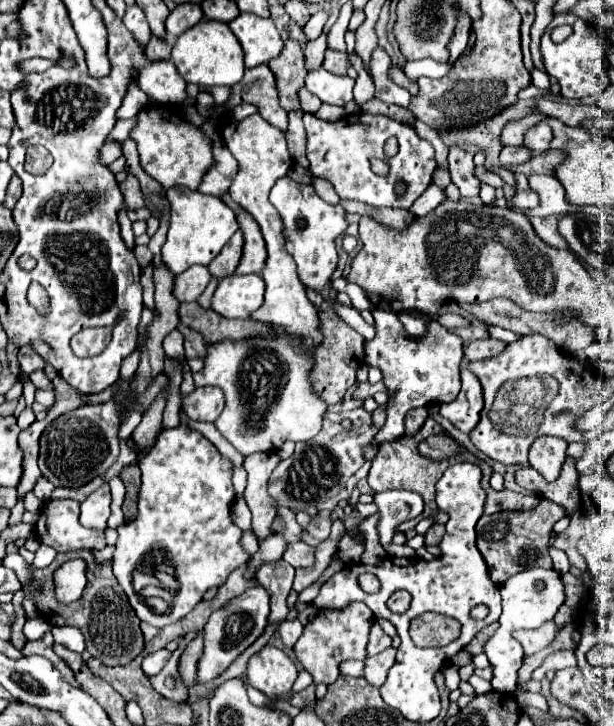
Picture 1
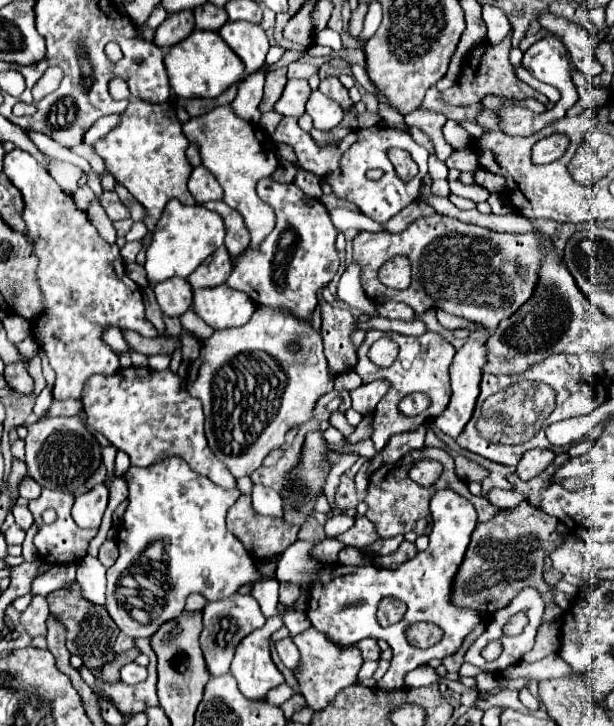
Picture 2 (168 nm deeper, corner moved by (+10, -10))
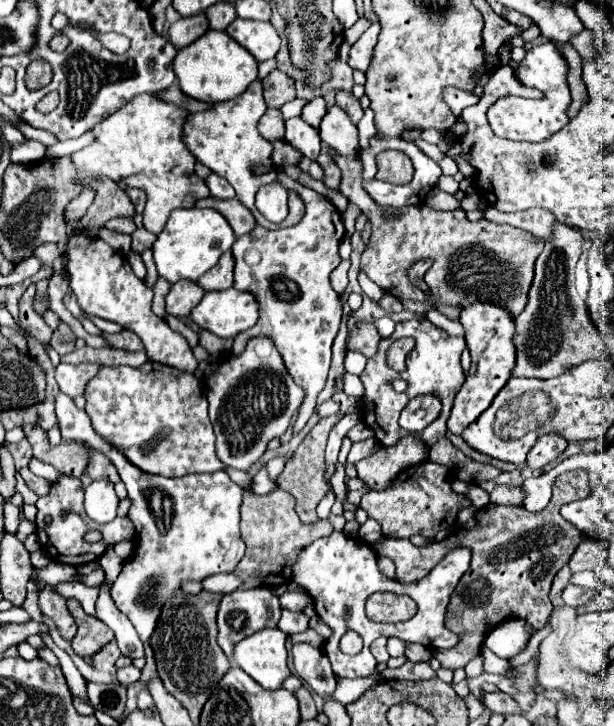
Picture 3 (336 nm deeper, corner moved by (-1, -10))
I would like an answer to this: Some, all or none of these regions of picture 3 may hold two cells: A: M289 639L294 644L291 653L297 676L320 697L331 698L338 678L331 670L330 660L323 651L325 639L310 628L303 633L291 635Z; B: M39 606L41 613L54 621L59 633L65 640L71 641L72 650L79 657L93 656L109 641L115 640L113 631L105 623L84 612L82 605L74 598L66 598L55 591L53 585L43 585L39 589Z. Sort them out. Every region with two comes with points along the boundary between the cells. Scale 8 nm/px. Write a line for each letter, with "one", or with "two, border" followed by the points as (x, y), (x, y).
A: two, border (294, 644), (306, 642), (322, 648)
B: two, border (67, 598), (66, 606), (76, 626), (76, 632), (71, 640)

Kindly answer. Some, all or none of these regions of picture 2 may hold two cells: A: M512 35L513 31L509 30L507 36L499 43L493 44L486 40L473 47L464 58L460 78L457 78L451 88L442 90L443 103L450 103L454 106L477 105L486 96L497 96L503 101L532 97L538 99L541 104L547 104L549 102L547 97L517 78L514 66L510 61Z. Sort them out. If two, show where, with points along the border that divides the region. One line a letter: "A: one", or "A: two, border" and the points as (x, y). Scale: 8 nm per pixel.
A: one

